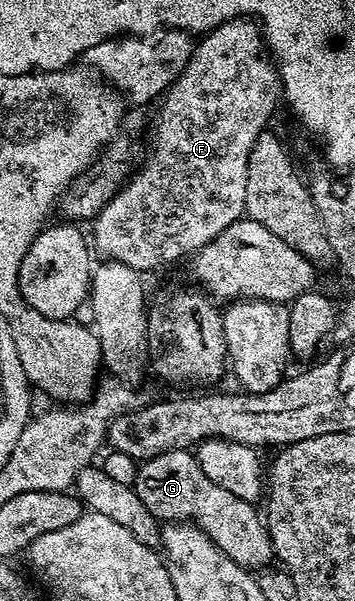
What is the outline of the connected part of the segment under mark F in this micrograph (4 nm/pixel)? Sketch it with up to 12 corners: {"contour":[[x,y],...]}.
{"contour":[[254,21],[202,35],[155,151],[93,219],[140,272],[245,214],[281,102]]}

